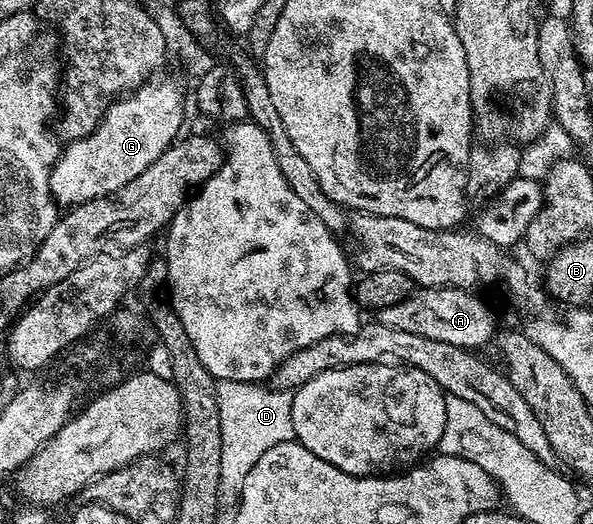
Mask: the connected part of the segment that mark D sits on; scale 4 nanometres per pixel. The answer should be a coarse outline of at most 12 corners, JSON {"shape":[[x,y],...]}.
{"shape":[[216,381],[223,507],[263,453],[295,439],[293,396]]}

